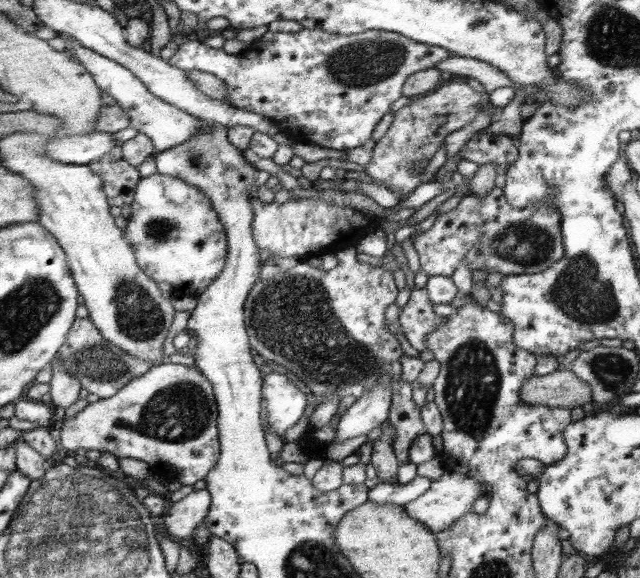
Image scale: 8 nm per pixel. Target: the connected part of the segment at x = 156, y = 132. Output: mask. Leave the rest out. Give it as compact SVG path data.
M67 41L63 49L75 50L75 56L94 75L101 89L106 91L111 98L115 98L115 102L118 102L118 105L129 115L130 127L135 128L139 133L146 134L153 142L157 154L179 146L181 143L185 143L187 139L197 137L200 134L200 126L202 126L200 119L153 96L149 89L124 66L97 54L93 50L89 50L89 48L85 48L77 41Z

